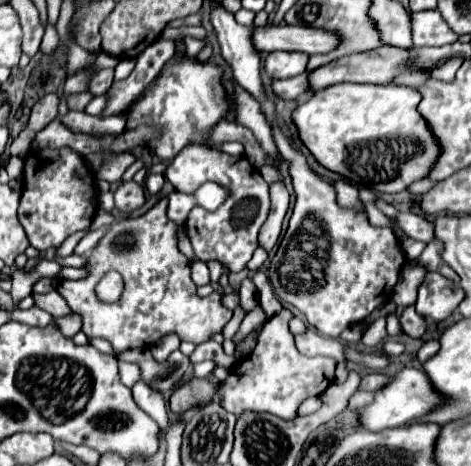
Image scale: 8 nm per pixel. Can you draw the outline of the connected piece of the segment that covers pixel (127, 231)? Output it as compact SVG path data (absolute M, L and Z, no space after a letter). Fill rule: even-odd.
M160 199L144 215L116 221L90 253L90 275L82 281L58 283L56 287L70 309L84 317L82 331L86 337L106 339L116 355L126 349L154 345L166 333L176 333L182 341L198 345L220 333L232 319L233 311L222 305L220 293L214 291L210 297L196 295L196 285L190 279L190 263L178 249L178 225L168 219L166 205L168 199ZM108 271L118 271L126 281L126 291L118 303L100 303L96 299L96 283Z

